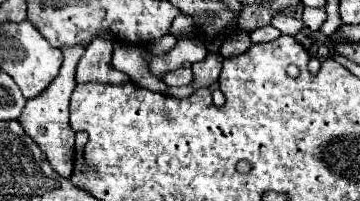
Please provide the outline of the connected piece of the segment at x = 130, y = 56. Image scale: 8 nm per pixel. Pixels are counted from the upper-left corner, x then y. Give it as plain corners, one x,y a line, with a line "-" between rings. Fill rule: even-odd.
117,43
113,49
113,67
121,73
125,73
133,83
139,83
145,89
157,91
157,93
165,93
167,85
151,75
141,49
137,45
127,45
127,43

